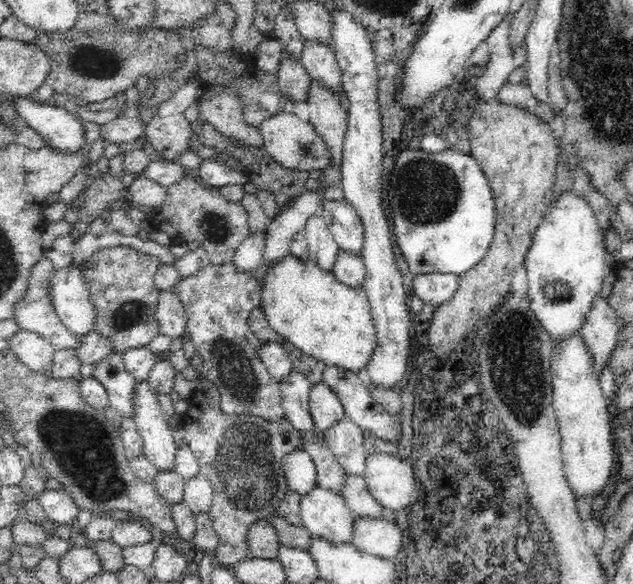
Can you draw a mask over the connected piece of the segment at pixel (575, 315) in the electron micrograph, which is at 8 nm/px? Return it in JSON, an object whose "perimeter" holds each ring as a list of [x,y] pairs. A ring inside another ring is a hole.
{"perimeter":[[[573,189],[546,210],[535,229],[525,265],[531,310],[554,340],[565,340],[581,330],[602,282],[614,274],[614,267],[606,263],[606,253],[603,231],[592,207]]]}

